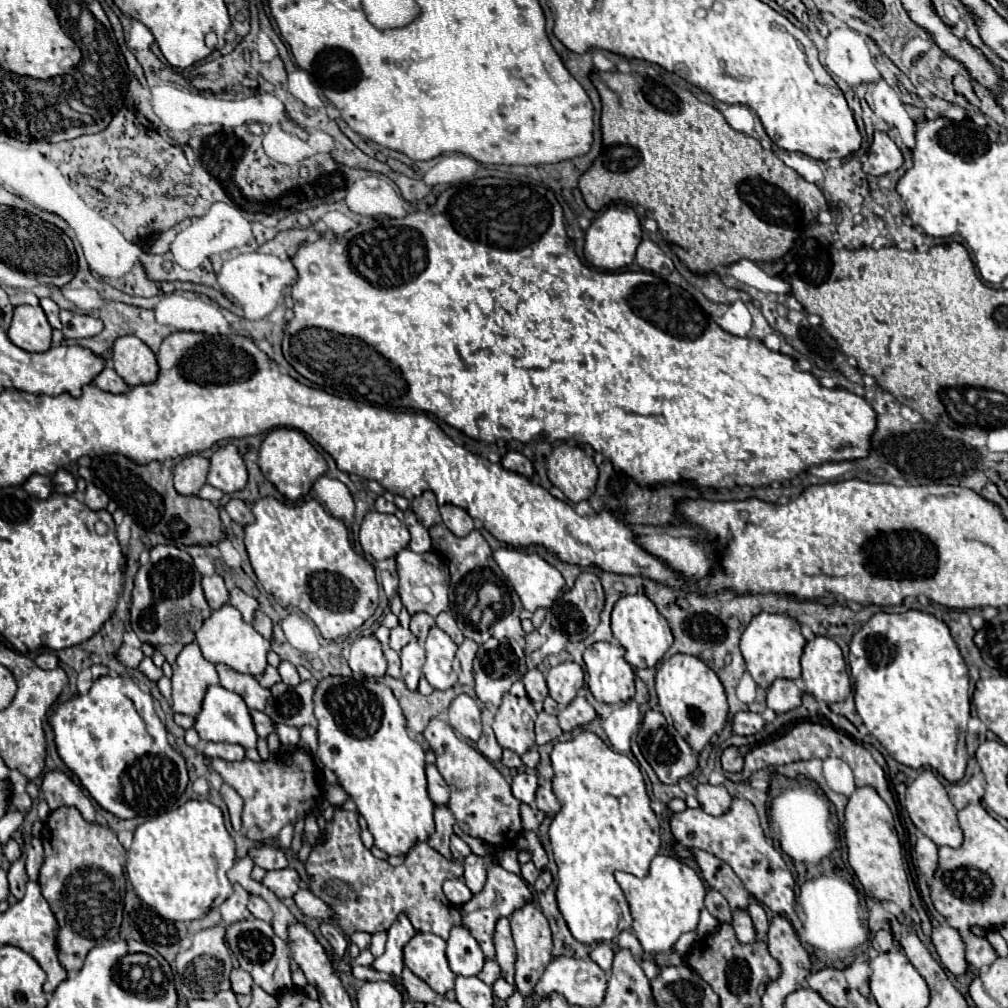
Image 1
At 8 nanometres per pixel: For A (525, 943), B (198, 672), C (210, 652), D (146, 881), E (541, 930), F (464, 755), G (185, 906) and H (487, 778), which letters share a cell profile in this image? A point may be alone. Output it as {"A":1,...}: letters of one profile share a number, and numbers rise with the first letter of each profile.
{"A":1,"B":2,"C":3,"D":4,"E":1,"F":5,"G":4,"H":5}

